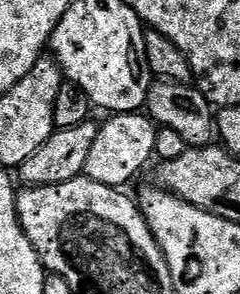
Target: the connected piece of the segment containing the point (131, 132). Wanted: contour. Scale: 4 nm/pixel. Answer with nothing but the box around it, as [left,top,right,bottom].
[83,112,157,187]

